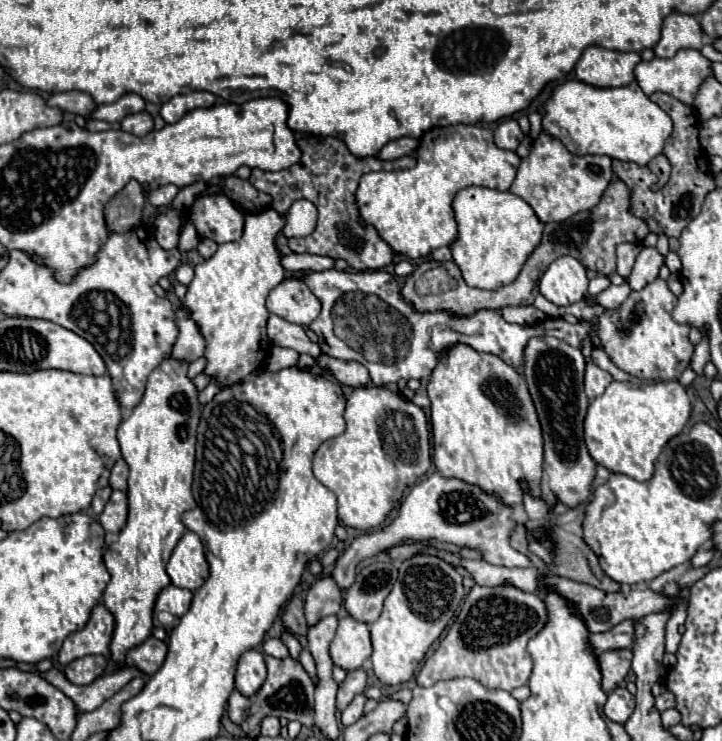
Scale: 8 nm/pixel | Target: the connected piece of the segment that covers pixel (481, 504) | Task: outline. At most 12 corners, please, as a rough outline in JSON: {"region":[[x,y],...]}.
{"region":[[420,479],[396,519],[358,535],[332,579],[380,551],[430,539],[492,565],[528,567],[512,549],[514,507],[478,485]]}

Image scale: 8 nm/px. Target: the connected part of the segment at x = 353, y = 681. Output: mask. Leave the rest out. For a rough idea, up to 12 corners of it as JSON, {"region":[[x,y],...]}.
{"region":[[350,671],[338,687],[336,709],[364,693],[366,671]]}

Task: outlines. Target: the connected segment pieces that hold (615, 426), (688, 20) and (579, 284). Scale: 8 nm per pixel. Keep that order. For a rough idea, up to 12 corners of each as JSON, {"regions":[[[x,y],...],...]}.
{"regions":[[[612,381],[584,441],[612,473],[648,481],[688,423],[678,381]],[[672,13],[664,19],[656,57],[678,49],[702,49],[704,33],[696,17]],[[574,257],[556,259],[540,293],[556,307],[582,301],[586,269]]]}

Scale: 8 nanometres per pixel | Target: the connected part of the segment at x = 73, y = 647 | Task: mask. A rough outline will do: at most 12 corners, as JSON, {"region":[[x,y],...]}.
{"region":[[96,605],[88,625],[70,633],[58,653],[66,665],[110,655],[114,617]]}

